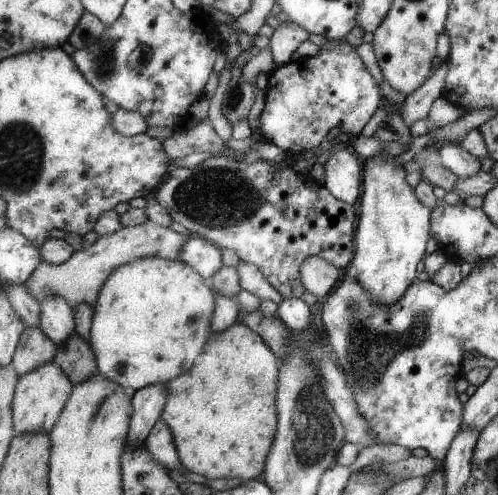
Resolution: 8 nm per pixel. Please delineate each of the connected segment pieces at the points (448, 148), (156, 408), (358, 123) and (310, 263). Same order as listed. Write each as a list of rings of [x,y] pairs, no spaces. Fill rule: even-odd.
[[[445,142],[438,145],[437,151],[442,160],[440,165],[450,168],[460,178],[474,176],[474,174],[478,174],[482,170],[478,157],[469,154],[466,150],[462,150],[459,144]]]
[[[165,384],[146,386],[134,392],[131,429],[126,449],[142,449],[152,428],[160,419],[165,404]]]
[[[345,39],[343,41],[342,46],[323,45],[316,56],[295,57],[287,64],[276,67],[274,72],[269,74],[265,94],[266,106],[260,116],[260,134],[267,142],[283,150],[287,157],[302,155],[306,150],[318,148],[327,138],[328,132],[336,126],[342,128],[345,138],[359,136],[366,126],[366,122],[380,106],[380,96],[382,96],[380,88],[376,86],[374,78],[362,64],[357,52]]]
[[[315,256],[308,257],[303,262],[301,274],[304,286],[319,299],[336,286],[340,278],[340,269],[332,266],[327,260]]]

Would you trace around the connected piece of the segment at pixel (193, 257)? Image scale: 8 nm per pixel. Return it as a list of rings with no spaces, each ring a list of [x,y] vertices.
[[[193,235],[183,247],[178,260],[187,263],[208,281],[220,268],[223,268],[222,250],[206,238]]]

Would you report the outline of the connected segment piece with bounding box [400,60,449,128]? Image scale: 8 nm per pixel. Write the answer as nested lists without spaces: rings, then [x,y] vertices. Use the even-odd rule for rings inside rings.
[[[447,60],[443,61],[440,67],[436,68],[435,74],[432,74],[423,86],[407,96],[401,106],[400,114],[407,127],[410,128],[415,122],[428,117],[434,100],[442,95],[448,70]]]

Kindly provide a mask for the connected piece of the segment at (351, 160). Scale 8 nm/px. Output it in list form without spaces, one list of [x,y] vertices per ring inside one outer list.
[[[345,143],[345,147],[330,156],[323,166],[325,170],[324,186],[327,186],[336,198],[340,198],[352,206],[356,205],[356,200],[360,196],[362,164],[352,145]]]

